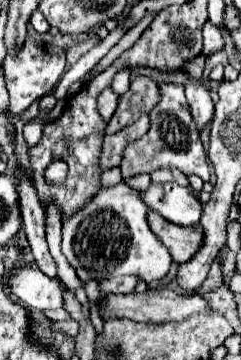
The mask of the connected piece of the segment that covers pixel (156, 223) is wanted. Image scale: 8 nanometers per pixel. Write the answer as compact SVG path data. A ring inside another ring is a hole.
M148 211L148 223L176 263L190 261L192 253L196 253L196 249L200 249L200 245L204 243L204 229L200 229L200 225L194 227L172 225L156 211Z

